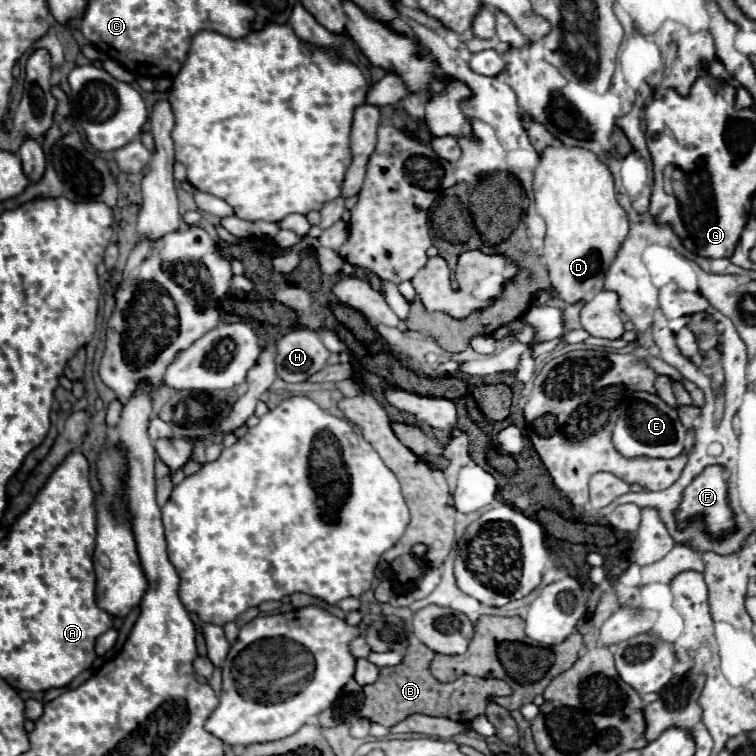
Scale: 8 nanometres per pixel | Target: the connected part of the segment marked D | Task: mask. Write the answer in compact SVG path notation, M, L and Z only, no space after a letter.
M546 147L534 171L534 201L548 227L544 259L552 289L566 303L588 301L592 291L604 285L606 271L628 235L628 217L616 201L608 165L582 147Z

